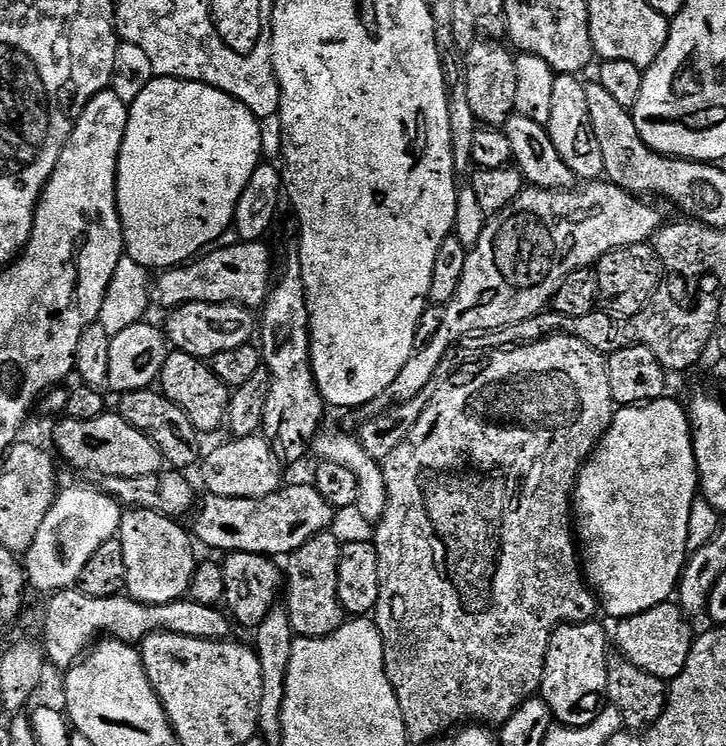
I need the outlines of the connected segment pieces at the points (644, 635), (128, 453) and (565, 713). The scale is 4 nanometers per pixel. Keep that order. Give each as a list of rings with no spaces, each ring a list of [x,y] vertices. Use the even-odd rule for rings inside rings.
[[[676,602],[659,604],[642,614],[634,614],[623,621],[620,628],[620,646],[627,659],[655,676],[675,678],[683,672],[692,653],[694,631],[692,624]]]
[[[105,414],[89,420],[64,418],[56,428],[60,439],[59,455],[78,468],[93,468],[96,472],[106,472],[106,476],[141,476],[154,474],[165,467],[166,461],[159,446],[147,431],[136,428],[120,414]]]
[[[565,622],[552,633],[548,661],[544,667],[542,692],[561,725],[582,728],[601,711],[600,695],[608,688],[608,632],[597,622]]]

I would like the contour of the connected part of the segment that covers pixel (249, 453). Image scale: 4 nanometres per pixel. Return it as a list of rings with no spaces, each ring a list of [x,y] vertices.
[[[264,434],[237,436],[228,438],[225,444],[218,445],[212,453],[209,451],[202,464],[204,476],[208,479],[207,491],[212,494],[237,496],[238,498],[262,498],[280,491],[285,483],[285,461],[274,447],[273,441],[269,437],[268,440]]]

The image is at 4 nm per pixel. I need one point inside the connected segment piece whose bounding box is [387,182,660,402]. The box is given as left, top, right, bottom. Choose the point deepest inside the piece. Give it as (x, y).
(527, 250)

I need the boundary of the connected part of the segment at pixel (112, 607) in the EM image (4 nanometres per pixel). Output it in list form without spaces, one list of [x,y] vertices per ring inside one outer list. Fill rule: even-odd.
[[[73,586],[64,588],[47,597],[48,605],[44,608],[44,637],[42,643],[46,649],[49,661],[63,666],[72,666],[81,658],[88,655],[90,649],[101,638],[121,638],[126,642],[140,642],[151,632],[177,632],[187,636],[197,636],[203,640],[222,640],[233,635],[232,624],[234,620],[231,615],[223,612],[223,607],[215,604],[203,604],[191,598],[175,600],[169,604],[144,604],[142,601],[133,600],[127,594],[114,596],[92,596],[85,592],[83,587]]]

